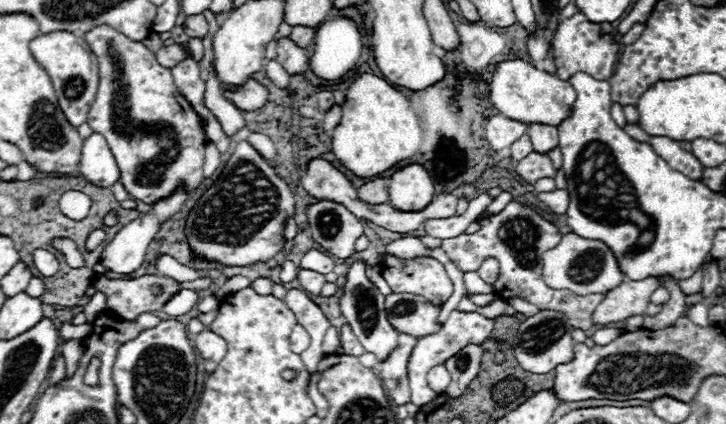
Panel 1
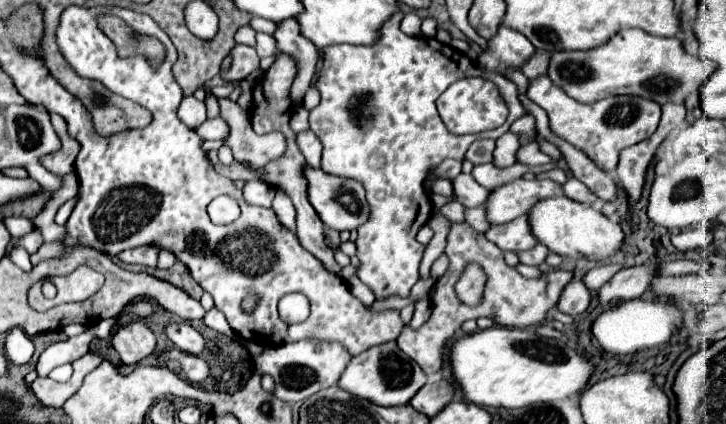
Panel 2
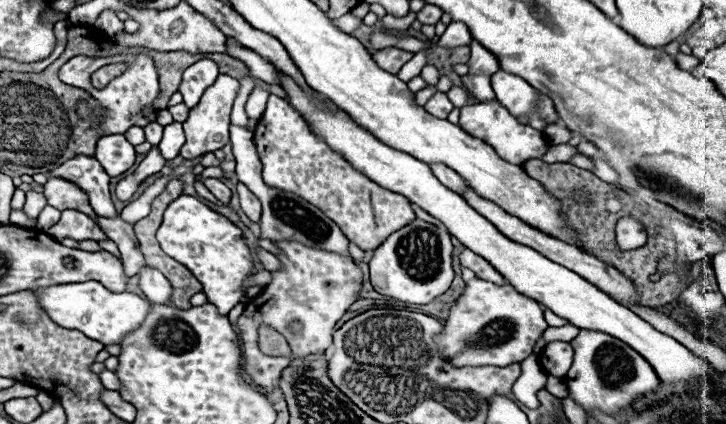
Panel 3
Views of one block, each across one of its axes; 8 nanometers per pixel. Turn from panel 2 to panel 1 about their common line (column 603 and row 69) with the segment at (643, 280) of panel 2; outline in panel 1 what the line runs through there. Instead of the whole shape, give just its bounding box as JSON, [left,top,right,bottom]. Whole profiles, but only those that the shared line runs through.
[276,38,310,74]

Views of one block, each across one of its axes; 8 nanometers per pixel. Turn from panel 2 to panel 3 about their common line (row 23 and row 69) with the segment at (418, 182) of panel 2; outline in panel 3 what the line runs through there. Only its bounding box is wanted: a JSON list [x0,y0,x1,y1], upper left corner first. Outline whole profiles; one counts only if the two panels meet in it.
[374,48,414,74]

